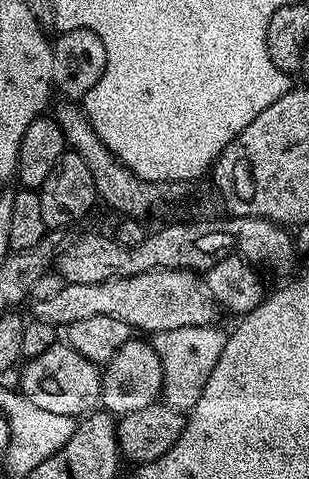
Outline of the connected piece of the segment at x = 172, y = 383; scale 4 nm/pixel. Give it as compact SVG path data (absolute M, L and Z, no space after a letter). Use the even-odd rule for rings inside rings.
M184 329L182 331L156 331L153 335L155 352L161 357L163 366L162 398L171 407L187 413L195 408L201 397L201 389L209 381L209 373L213 373L213 365L217 365L217 357L225 349L227 335L216 329Z

